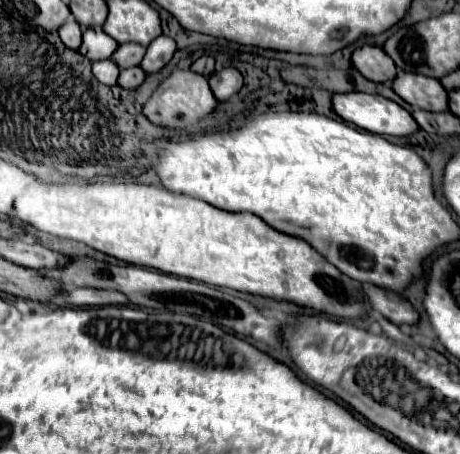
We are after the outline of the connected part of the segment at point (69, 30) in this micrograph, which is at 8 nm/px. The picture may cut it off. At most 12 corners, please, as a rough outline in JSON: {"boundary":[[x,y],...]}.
{"boundary":[[71,19],[59,29],[59,37],[77,51],[83,39],[79,23]]}

